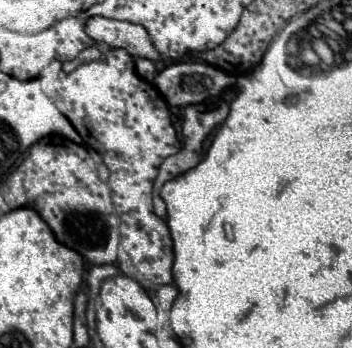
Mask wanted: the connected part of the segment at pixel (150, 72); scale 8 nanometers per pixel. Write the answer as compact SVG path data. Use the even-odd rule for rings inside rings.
M135 59L135 65L137 65L137 73L145 81L153 81L153 77L155 77L155 65L153 65L153 61L149 61L149 59Z

